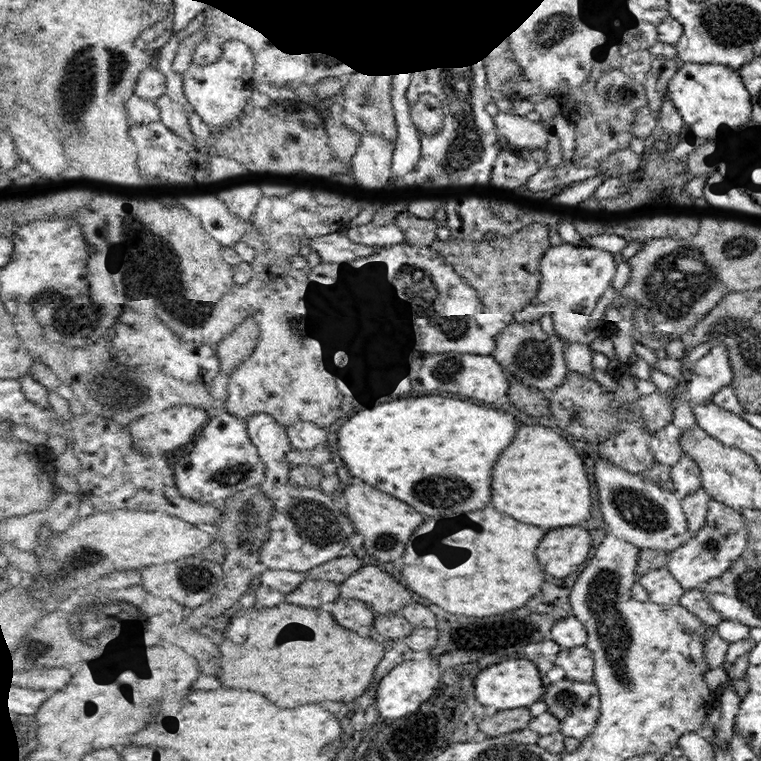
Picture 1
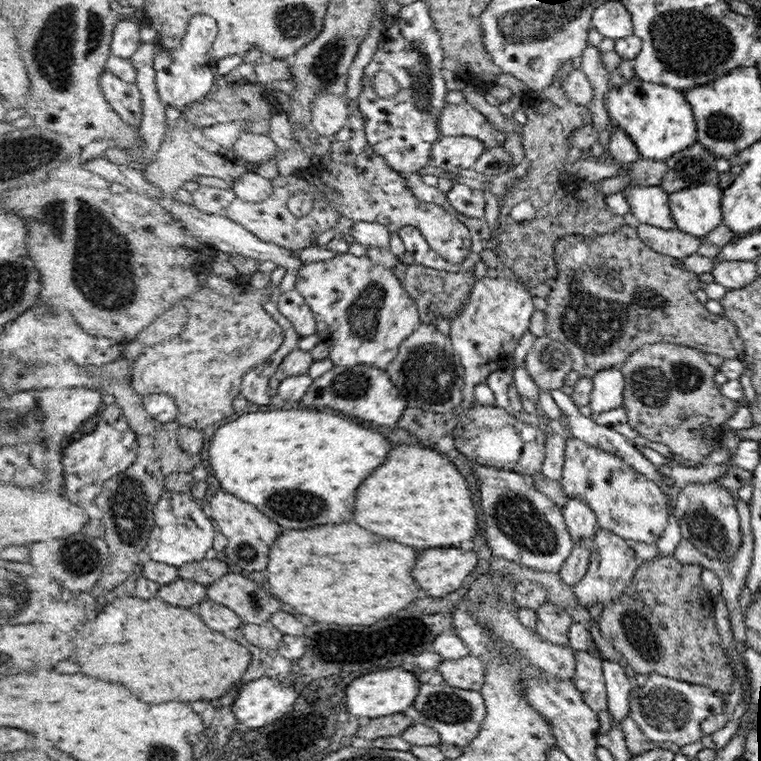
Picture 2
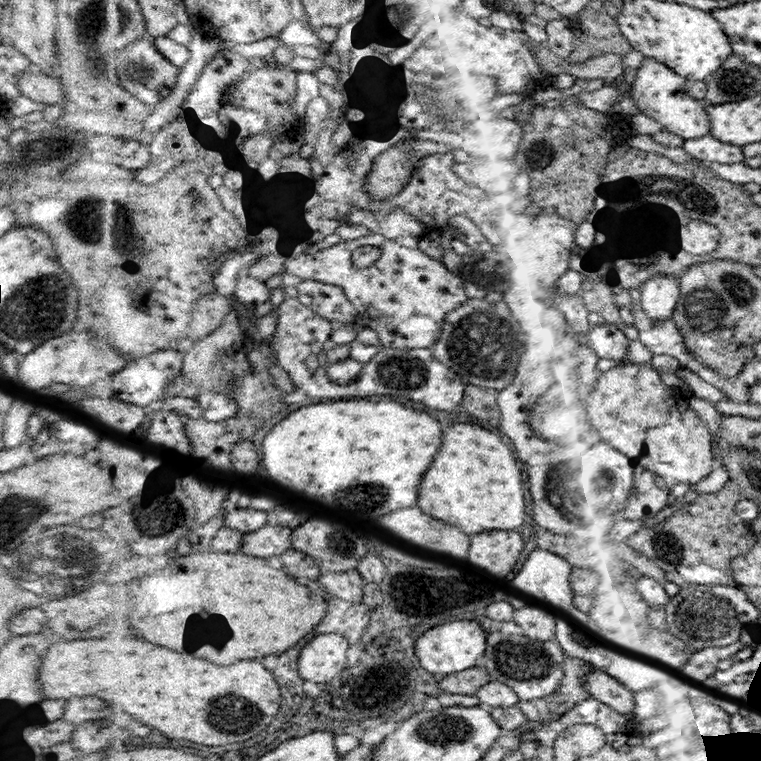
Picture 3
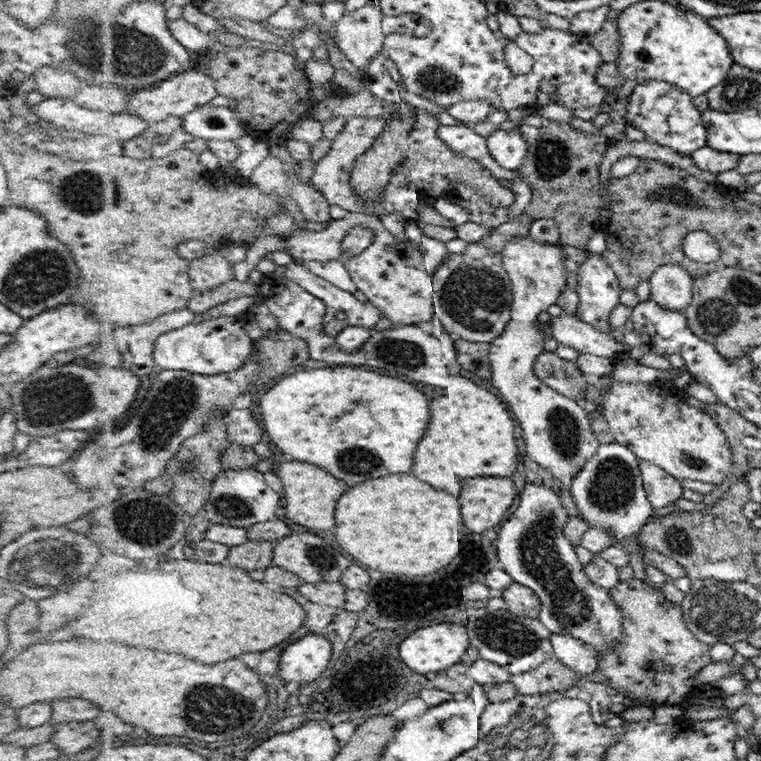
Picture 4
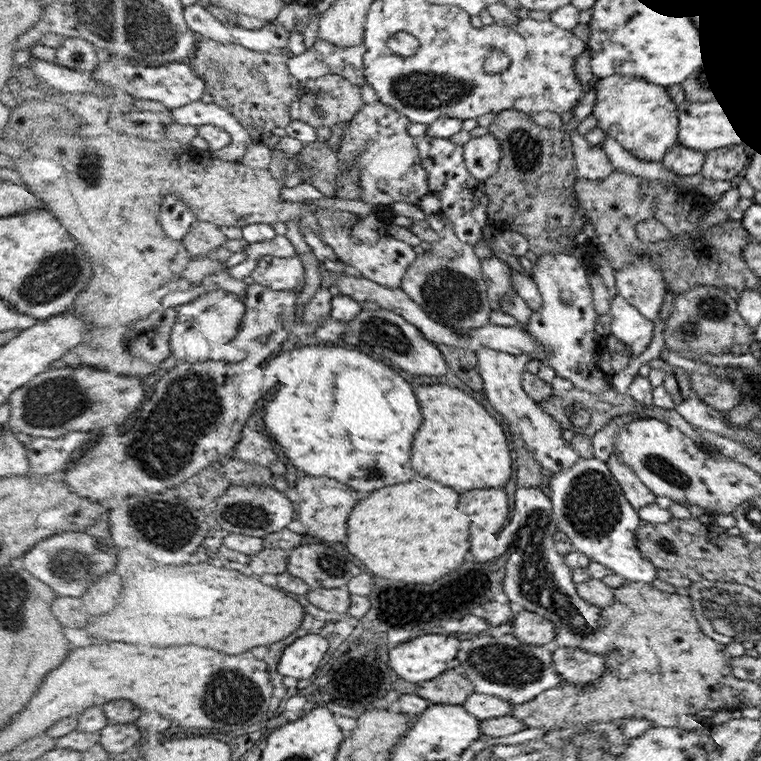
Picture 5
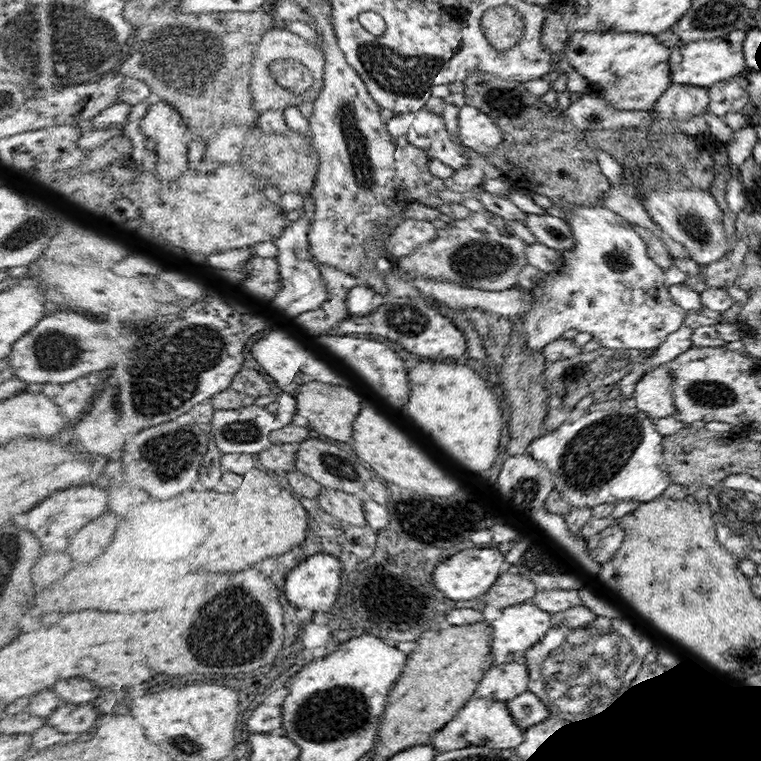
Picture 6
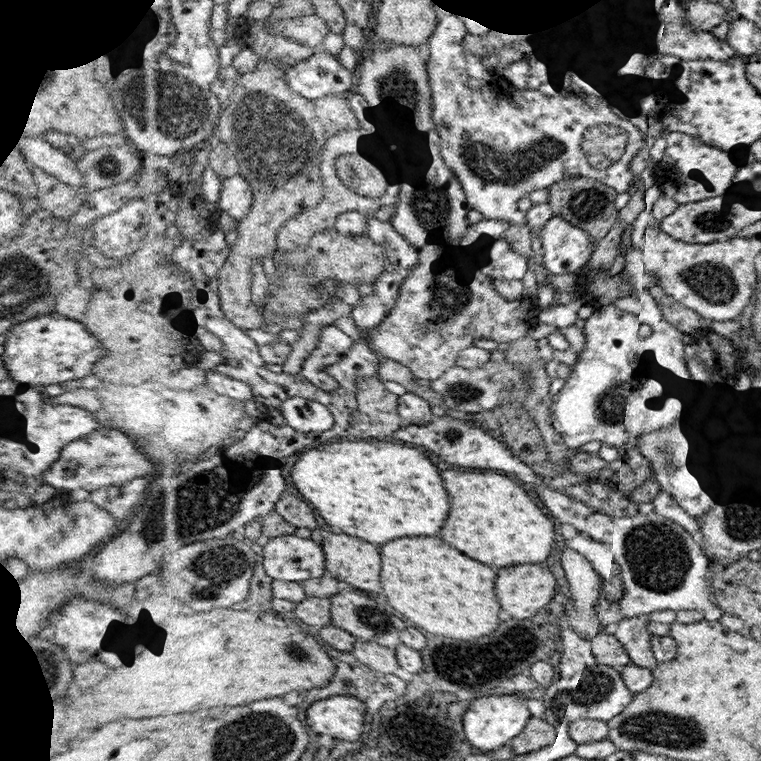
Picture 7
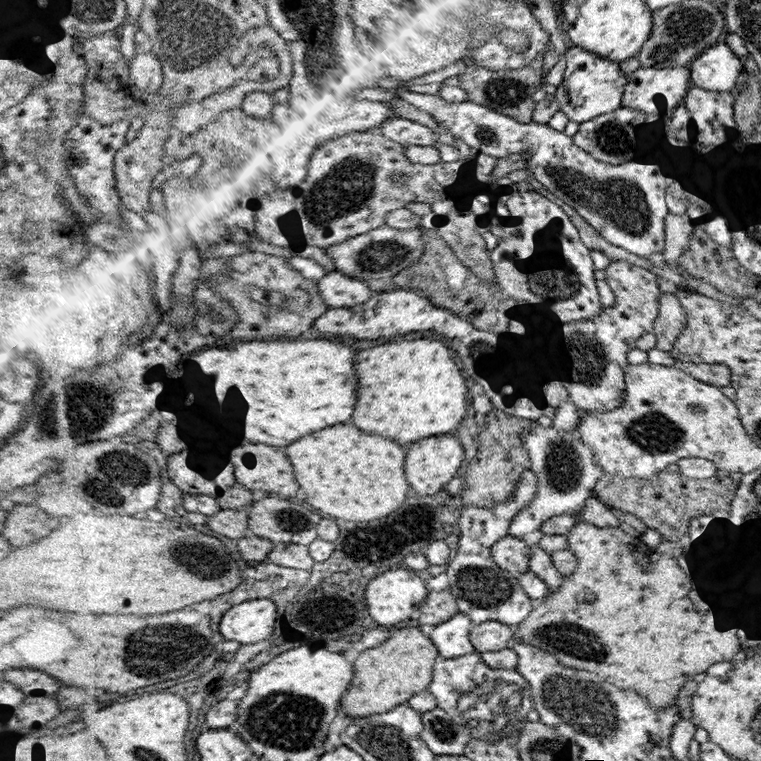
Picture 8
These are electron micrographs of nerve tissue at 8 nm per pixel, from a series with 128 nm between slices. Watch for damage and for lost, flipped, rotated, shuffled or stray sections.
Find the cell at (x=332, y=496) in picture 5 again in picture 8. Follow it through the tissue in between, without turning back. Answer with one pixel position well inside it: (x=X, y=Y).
(x=264, y=467)

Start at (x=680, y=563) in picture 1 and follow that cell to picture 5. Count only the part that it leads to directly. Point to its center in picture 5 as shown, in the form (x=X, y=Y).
(x=638, y=496)

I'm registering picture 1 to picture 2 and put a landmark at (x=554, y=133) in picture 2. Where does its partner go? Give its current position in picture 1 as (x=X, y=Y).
(x=602, y=137)

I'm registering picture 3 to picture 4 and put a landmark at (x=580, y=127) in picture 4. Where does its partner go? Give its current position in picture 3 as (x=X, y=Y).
(x=572, y=120)

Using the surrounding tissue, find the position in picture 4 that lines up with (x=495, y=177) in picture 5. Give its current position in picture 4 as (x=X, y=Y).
(x=519, y=174)

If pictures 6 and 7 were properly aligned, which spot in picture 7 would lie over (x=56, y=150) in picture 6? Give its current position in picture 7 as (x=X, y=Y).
(x=158, y=222)

